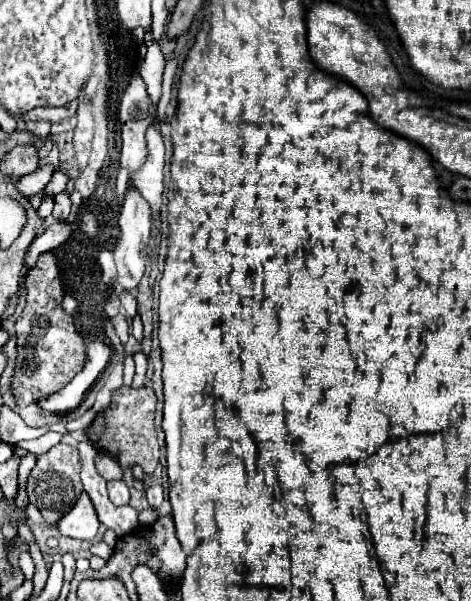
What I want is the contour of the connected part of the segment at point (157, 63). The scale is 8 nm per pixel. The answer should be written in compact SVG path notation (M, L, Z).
M151 42L151 55L145 55L138 72L143 78L150 100L158 103L162 96L162 79L166 59L157 42Z

